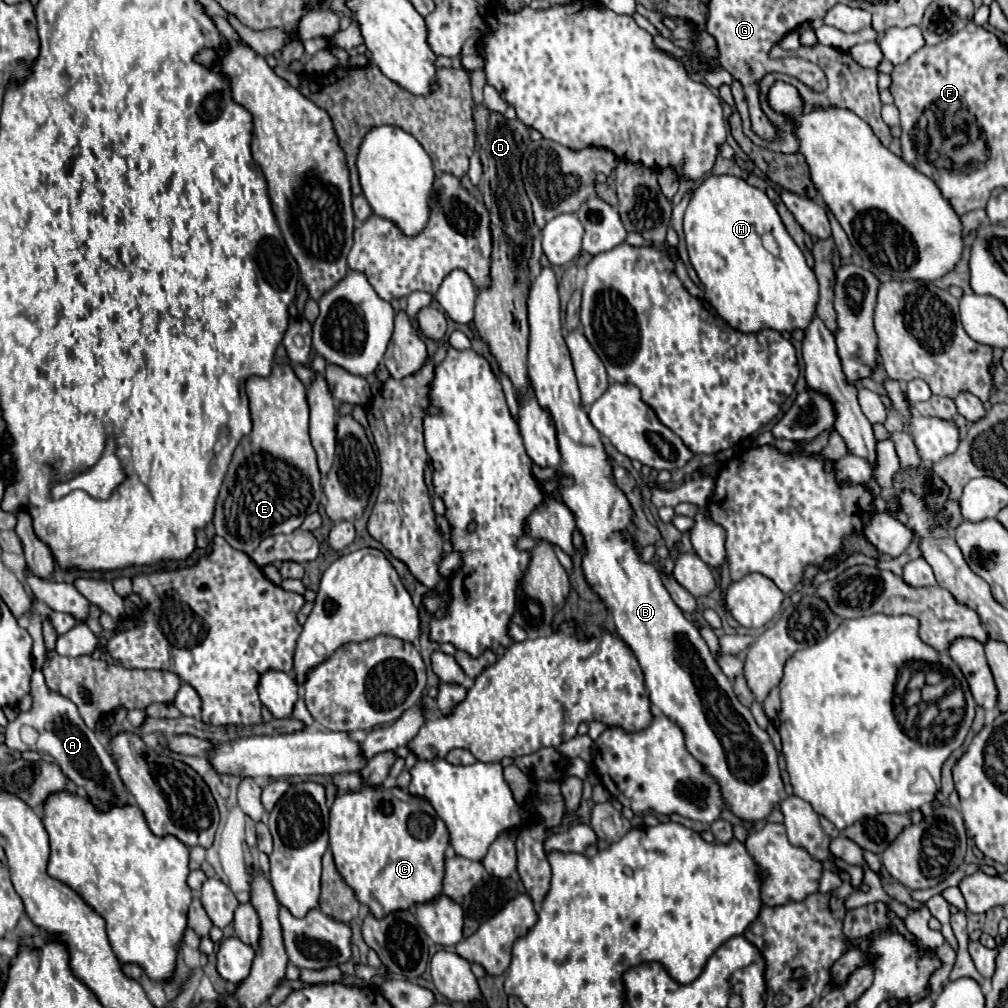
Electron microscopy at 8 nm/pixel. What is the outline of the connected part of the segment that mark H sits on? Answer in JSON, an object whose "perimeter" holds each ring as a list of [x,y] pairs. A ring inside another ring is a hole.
{"perimeter":[[[710,175],[690,199],[684,215],[684,235],[690,263],[704,285],[704,297],[730,327],[742,333],[754,333],[764,327],[790,333],[794,329],[806,329],[810,325],[812,317],[816,315],[818,281],[814,277],[814,271],[806,265],[802,251],[780,221],[774,203],[764,191],[748,185],[744,179],[734,175]],[[764,233],[772,233],[772,237],[776,239],[780,249],[778,257],[764,249]]]}

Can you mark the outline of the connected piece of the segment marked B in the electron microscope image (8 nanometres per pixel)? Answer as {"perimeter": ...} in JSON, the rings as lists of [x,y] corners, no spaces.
{"perimeter":[[[542,267],[540,275],[530,283],[528,287],[528,323],[530,323],[530,337],[528,337],[528,375],[532,381],[532,387],[536,391],[538,403],[552,413],[552,421],[558,433],[560,453],[562,453],[562,473],[574,477],[574,485],[562,489],[562,497],[566,507],[574,513],[576,527],[586,537],[586,549],[584,549],[584,573],[592,589],[600,595],[600,599],[606,603],[618,635],[630,645],[634,651],[642,673],[646,687],[650,691],[650,701],[654,707],[658,707],[668,719],[672,719],[686,737],[686,749],[690,755],[702,765],[702,769],[712,775],[722,791],[724,807],[730,809],[738,819],[742,821],[764,821],[774,805],[786,797],[784,783],[780,777],[778,767],[778,751],[772,745],[772,739],[764,729],[758,727],[748,707],[744,707],[730,685],[730,679],[722,673],[720,665],[716,663],[714,655],[710,653],[706,641],[698,633],[698,629],[684,617],[684,613],[676,607],[672,597],[668,595],[666,587],[662,585],[660,573],[652,563],[642,563],[640,555],[634,549],[634,539],[628,535],[628,529],[632,525],[632,507],[624,493],[614,485],[612,481],[612,465],[608,461],[608,455],[602,445],[600,433],[592,427],[582,403],[580,403],[580,391],[574,377],[572,361],[568,347],[562,337],[562,321],[560,321],[560,295],[558,295],[558,281],[552,267]]]}

